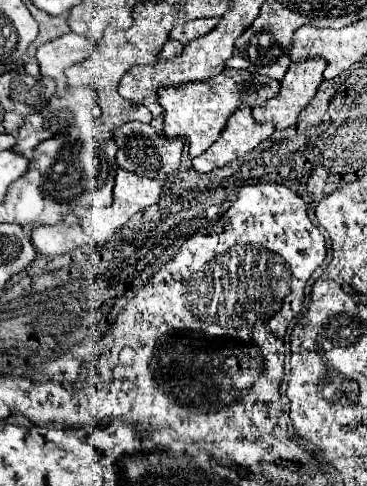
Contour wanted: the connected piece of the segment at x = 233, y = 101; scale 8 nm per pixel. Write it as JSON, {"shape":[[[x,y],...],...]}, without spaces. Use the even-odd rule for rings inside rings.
{"shape":[[[224,68],[218,76],[210,80],[164,86],[158,90],[158,102],[164,108],[164,134],[170,138],[184,136],[190,144],[190,156],[196,158],[218,140],[228,118],[240,104],[246,102],[250,106],[258,106],[270,100],[272,96],[276,96],[278,90],[280,90],[278,80],[272,80],[268,76],[248,74],[234,68]]]}

